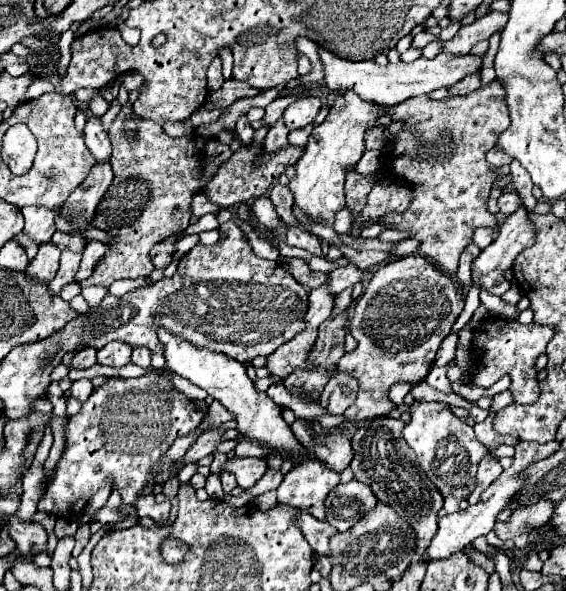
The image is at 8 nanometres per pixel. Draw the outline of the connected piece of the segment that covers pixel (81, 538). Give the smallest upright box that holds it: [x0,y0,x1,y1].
[73,525,91,557]

